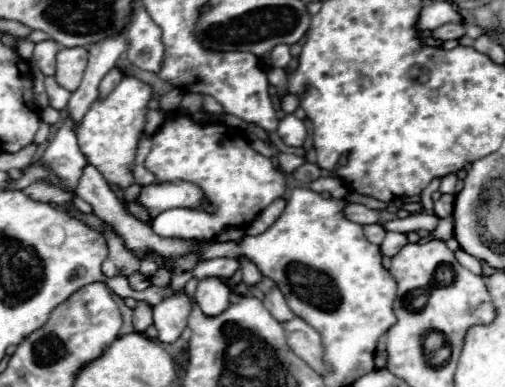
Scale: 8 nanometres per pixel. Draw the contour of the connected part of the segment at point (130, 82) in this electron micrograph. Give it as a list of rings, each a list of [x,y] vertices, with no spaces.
[[[126,76],[106,98],[94,100],[78,124],[78,144],[82,154],[88,158],[88,162],[94,162],[94,166],[110,184],[120,188],[134,184],[134,154],[144,134],[144,116],[150,98],[152,88],[148,84]]]

